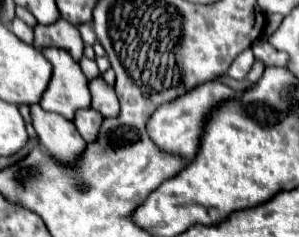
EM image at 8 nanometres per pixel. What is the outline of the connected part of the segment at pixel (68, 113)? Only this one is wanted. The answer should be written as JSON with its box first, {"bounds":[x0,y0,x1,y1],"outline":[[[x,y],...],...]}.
{"bounds":[40,47,90,121],"outline":[[[48,47],[42,53],[52,63],[54,75],[40,99],[40,107],[44,111],[58,113],[68,121],[74,121],[74,113],[78,109],[90,107],[88,81],[78,63],[66,51]]]}

